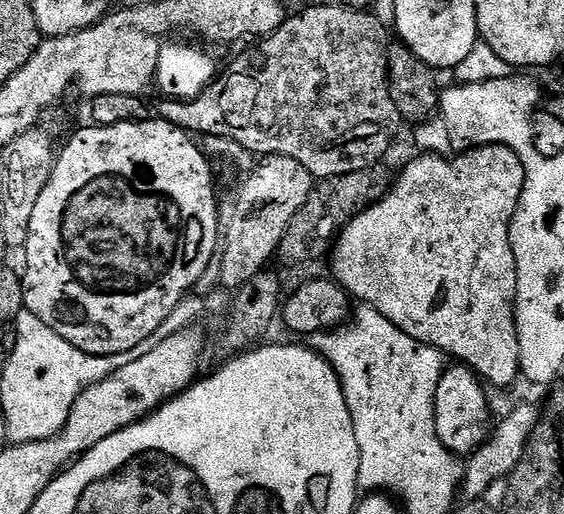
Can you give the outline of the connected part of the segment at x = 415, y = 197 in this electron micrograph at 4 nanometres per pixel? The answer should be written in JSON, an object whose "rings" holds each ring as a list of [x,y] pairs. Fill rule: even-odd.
{"rings":[[[496,143],[473,147],[452,159],[426,153],[414,157],[400,175],[398,172],[391,190],[339,232],[329,255],[330,274],[352,300],[377,309],[409,337],[437,348],[444,356],[452,355],[452,360],[470,367],[484,384],[511,387],[521,375],[515,320],[517,261],[511,248],[511,222],[521,201],[525,169],[513,149]]]}

